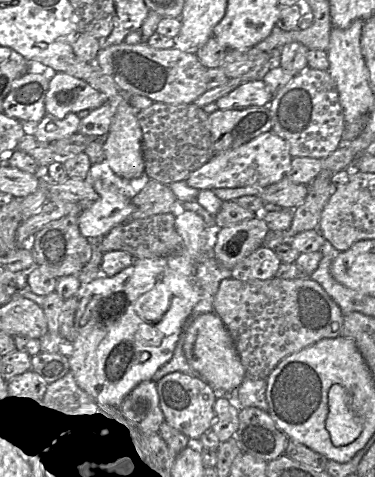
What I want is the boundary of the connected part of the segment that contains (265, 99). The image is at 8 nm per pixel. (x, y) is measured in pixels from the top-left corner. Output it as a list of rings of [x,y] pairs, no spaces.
[[[263,80],[250,81],[219,98],[215,104],[220,110],[242,110],[268,106],[273,97]]]

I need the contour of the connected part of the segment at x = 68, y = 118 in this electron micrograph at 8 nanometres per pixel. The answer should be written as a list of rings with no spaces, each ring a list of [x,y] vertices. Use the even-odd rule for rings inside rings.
[[[68,113],[62,119],[46,114],[29,130],[38,140],[50,143],[77,133],[80,121],[81,118],[76,113]]]

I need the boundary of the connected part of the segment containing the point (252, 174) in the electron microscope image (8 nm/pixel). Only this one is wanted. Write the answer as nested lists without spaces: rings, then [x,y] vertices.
[[[273,131],[263,133],[237,148],[215,154],[211,160],[195,170],[185,180],[199,190],[238,188],[244,186],[268,187],[287,176],[293,157],[289,144]]]

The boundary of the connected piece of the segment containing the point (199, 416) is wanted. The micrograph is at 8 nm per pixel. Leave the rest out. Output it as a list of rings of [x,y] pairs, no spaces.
[[[173,372],[157,382],[157,393],[164,421],[187,436],[190,441],[198,442],[200,436],[211,429],[215,420],[214,403],[217,393],[206,381],[181,372]]]

